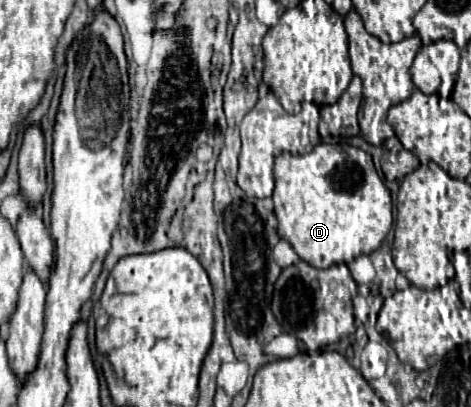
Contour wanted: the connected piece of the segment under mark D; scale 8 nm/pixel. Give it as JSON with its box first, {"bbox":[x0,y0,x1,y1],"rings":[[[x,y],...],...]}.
{"bbox":[273,143,393,269],"rings":[[[347,143],[341,145],[317,145],[307,155],[291,155],[281,153],[274,162],[275,187],[273,203],[275,215],[279,219],[277,233],[281,239],[289,241],[295,253],[313,267],[327,269],[335,263],[351,263],[359,255],[369,255],[371,251],[379,249],[387,233],[393,225],[393,203],[391,193],[377,175],[371,155],[365,155],[361,149],[351,147]]]}

